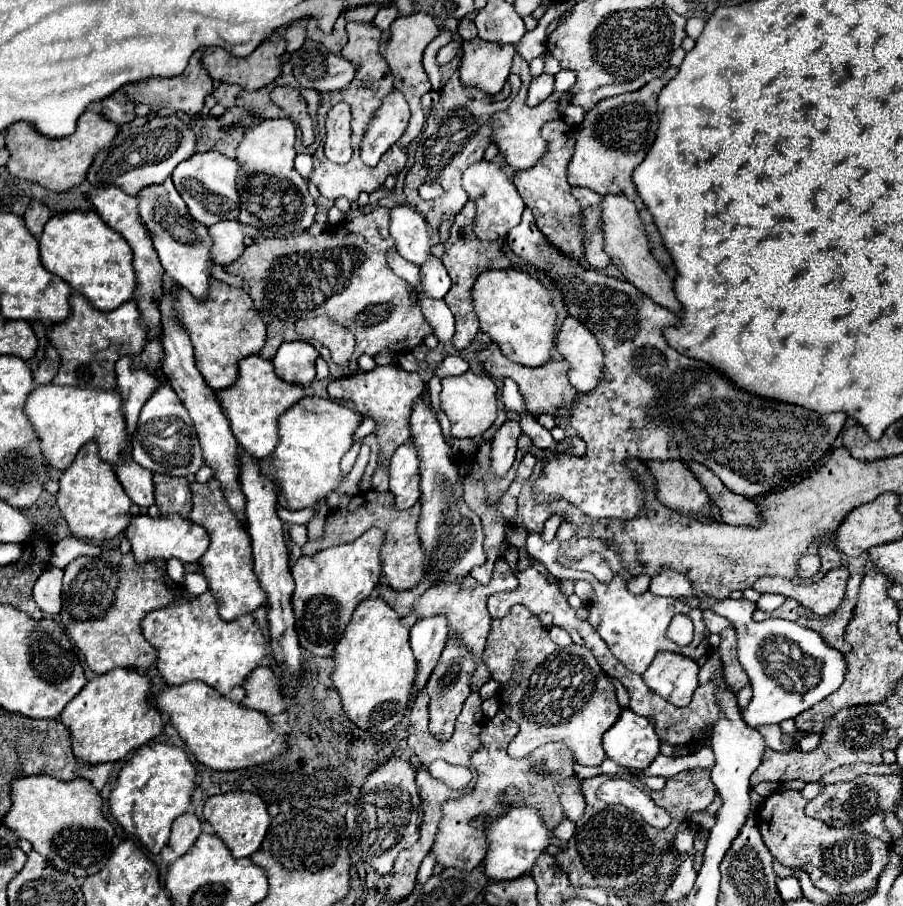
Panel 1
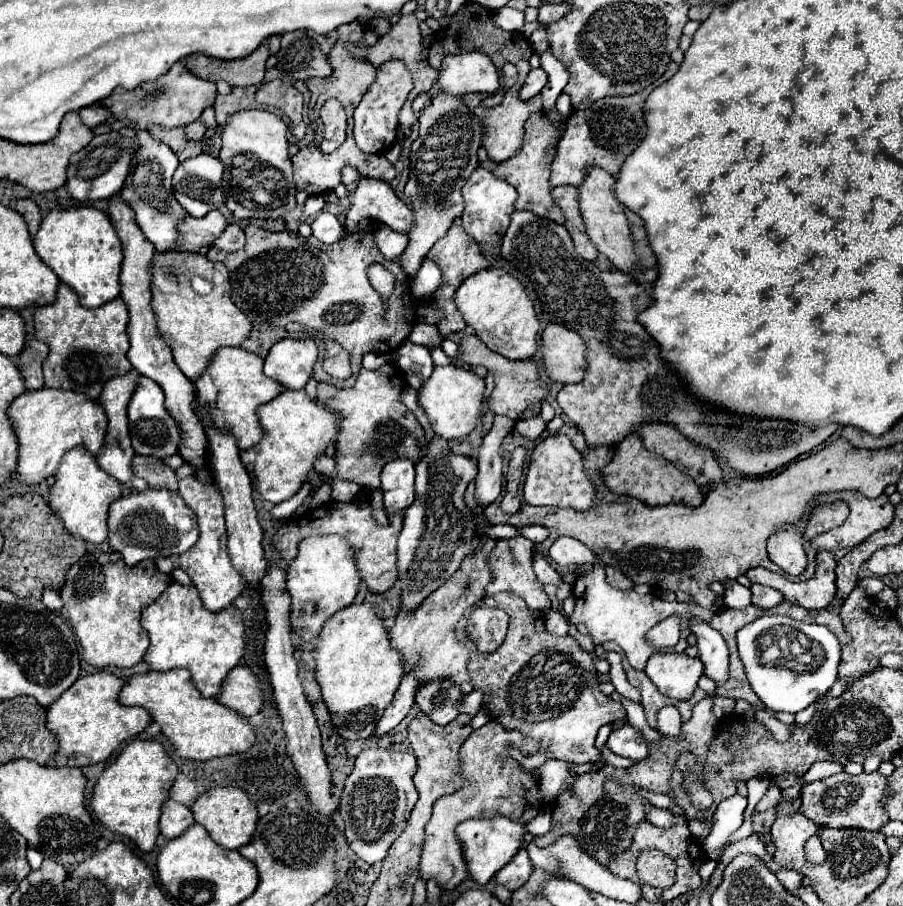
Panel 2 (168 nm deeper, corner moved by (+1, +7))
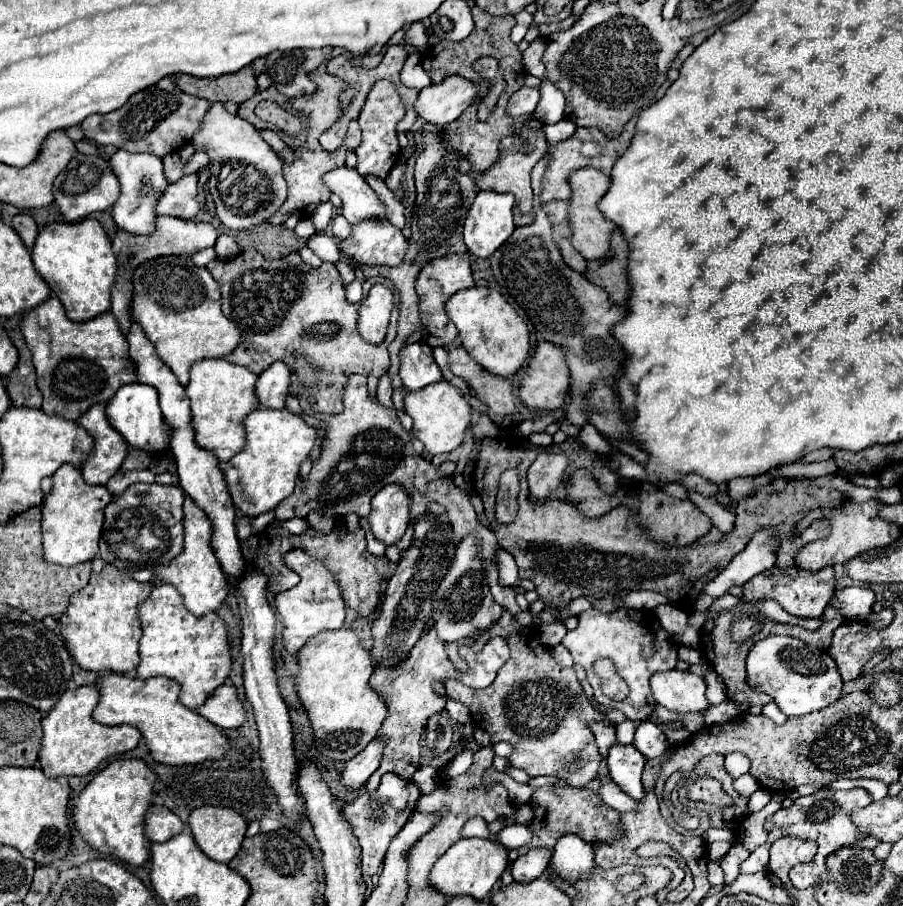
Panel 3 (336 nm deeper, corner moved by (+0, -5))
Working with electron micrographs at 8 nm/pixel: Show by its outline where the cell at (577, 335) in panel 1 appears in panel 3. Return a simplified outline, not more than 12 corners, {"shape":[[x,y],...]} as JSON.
{"shape":[[539,342],[519,384],[533,412],[557,410],[569,390],[563,352]]}

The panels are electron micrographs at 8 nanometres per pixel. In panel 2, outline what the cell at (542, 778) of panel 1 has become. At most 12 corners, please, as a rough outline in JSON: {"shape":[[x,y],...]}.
{"shape":[[496,720],[460,748],[464,786],[436,800],[420,878],[452,890],[468,876],[456,826],[540,814],[524,756],[540,742]]}

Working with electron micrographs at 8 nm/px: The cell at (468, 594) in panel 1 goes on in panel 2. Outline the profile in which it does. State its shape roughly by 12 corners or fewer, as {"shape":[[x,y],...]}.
{"shape":[[487,539],[412,614],[398,612],[392,646],[404,672],[452,678],[466,694],[470,652],[456,640],[466,608],[494,578]]}

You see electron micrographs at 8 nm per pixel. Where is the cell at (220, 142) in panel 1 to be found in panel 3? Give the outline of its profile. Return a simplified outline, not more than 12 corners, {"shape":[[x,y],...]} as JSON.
{"shape":[[179,154],[163,158],[167,182],[177,182],[183,176]]}

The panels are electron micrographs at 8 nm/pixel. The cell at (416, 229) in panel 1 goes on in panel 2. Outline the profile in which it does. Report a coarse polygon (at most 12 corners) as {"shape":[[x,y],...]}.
{"shape":[[362,178],[348,198],[348,230],[364,216],[400,234],[414,210],[384,180]]}

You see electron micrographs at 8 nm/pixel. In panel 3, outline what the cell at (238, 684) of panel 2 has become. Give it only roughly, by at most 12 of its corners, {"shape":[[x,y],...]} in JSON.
{"shape":[[219,686],[197,712],[219,728],[245,722],[233,686]]}

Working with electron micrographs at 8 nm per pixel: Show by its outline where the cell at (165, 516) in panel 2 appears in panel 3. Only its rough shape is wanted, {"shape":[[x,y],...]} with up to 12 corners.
{"shape":[[131,484],[105,506],[99,558],[119,570],[183,550],[183,490]]}

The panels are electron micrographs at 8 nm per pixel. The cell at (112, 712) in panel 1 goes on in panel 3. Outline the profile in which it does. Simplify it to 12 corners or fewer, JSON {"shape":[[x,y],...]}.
{"shape":[[65,690],[41,720],[49,778],[85,776],[141,732],[91,718],[99,692]]}

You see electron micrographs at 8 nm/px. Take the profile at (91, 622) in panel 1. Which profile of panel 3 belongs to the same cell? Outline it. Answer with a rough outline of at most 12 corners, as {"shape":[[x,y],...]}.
{"shape":[[107,564],[69,598],[61,636],[77,664],[139,664],[153,584]]}

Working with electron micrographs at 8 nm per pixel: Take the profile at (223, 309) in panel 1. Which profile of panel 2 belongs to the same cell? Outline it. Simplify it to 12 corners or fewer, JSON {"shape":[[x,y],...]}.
{"shape":[[156,252],[152,308],[182,374],[252,324],[220,262]]}

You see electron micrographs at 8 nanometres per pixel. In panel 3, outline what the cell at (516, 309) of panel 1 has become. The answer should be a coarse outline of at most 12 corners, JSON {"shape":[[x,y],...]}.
{"shape":[[493,288],[453,294],[445,312],[467,354],[511,378],[529,330]]}

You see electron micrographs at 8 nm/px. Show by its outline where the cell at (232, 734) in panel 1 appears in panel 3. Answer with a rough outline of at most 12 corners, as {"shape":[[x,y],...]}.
{"shape":[[107,674],[93,720],[135,726],[169,766],[221,760],[221,728],[171,678]]}

